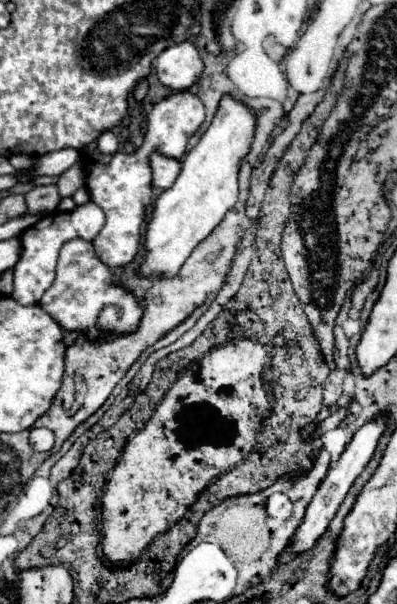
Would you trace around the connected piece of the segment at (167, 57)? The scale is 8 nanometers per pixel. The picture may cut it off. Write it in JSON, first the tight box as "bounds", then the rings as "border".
{"bounds":[154,40,204,90],"border":[[[186,40],[166,48],[154,62],[160,82],[172,90],[188,90],[202,74],[204,62],[198,48]]]}

